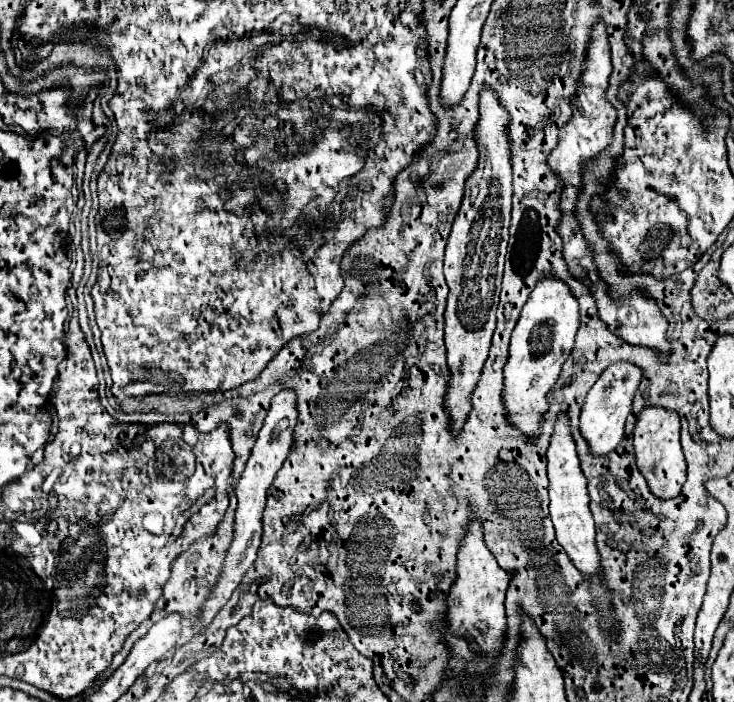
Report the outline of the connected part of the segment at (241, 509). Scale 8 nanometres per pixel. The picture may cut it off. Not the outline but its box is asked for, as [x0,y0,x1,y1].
[193,389,297,631]

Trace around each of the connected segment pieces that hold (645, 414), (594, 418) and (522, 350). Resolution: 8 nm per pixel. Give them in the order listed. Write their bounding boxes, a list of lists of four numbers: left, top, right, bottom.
[[633,407,687,499],[581,363,643,455],[503,275,579,435]]

